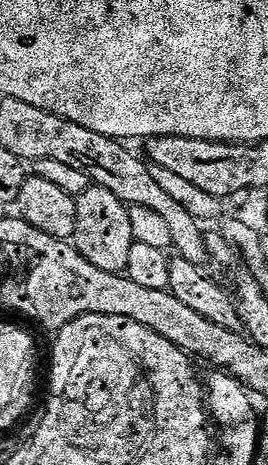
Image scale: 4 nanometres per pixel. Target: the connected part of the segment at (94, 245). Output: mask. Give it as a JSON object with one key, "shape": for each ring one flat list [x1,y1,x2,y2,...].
{"shape":[[91,184,83,194,75,198,77,228,73,245,89,264,105,272,122,275,129,264,130,249,135,245,133,224,129,224,129,209,113,192]]}

